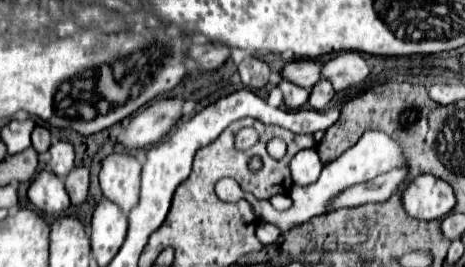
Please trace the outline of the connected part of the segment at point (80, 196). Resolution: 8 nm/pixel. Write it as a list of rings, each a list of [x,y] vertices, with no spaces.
[[[73,167],[65,177],[65,189],[71,197],[73,205],[81,205],[87,199],[89,189],[89,169],[87,167]]]

